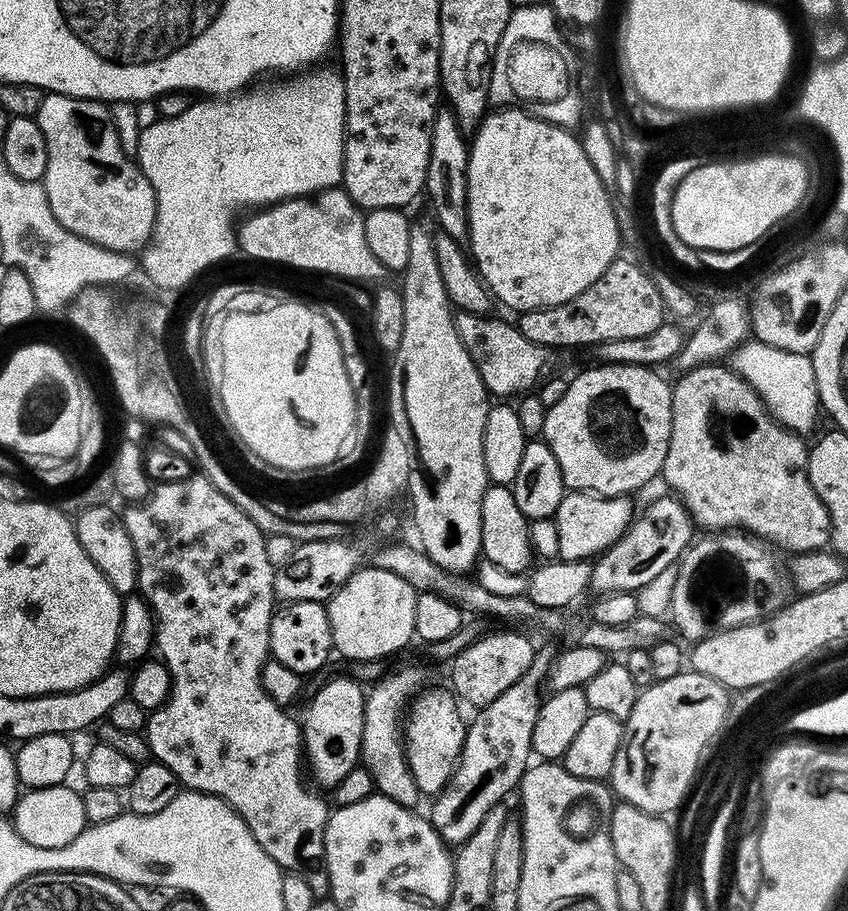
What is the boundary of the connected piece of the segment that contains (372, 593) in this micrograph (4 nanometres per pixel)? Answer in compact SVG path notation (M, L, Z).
M361 566L327 601L332 646L351 662L383 661L384 656L400 652L414 640L414 606L418 593L398 574L375 566Z

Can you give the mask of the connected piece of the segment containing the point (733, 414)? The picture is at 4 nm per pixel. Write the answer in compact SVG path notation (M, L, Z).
M723 363L703 364L697 368L689 368L683 373L684 377L680 381L672 384L672 421L670 422L670 442L666 450L664 467L662 469L662 480L669 484L671 491L682 501L684 508L692 516L692 523L697 529L708 528L704 530L743 530L769 545L777 544L780 548L785 548L791 554L801 552L818 552L829 547L832 538L832 523L830 514L814 494L814 488L808 481L808 450L809 445L804 444L803 435L791 432L785 428L779 420L768 413L768 409L760 400L758 393L749 386L739 374L733 372L731 367Z

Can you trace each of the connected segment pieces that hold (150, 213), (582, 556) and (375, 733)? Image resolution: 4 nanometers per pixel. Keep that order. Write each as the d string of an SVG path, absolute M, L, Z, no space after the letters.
M61 92L45 95L34 118L46 138L46 174L42 181L50 210L68 231L106 250L139 253L148 247L156 225L156 195L150 178L140 172L140 165L127 156L119 144L109 105L98 100L78 100Z
M565 491L554 517L558 528L559 559L591 561L614 546L632 525L631 499L628 496L595 496L592 492Z
M404 666L387 671L375 681L364 699L363 746L361 761L372 778L373 787L383 796L398 802L403 808L417 807L422 794L417 789L404 754L402 723L410 699L421 691L424 672L418 666Z

